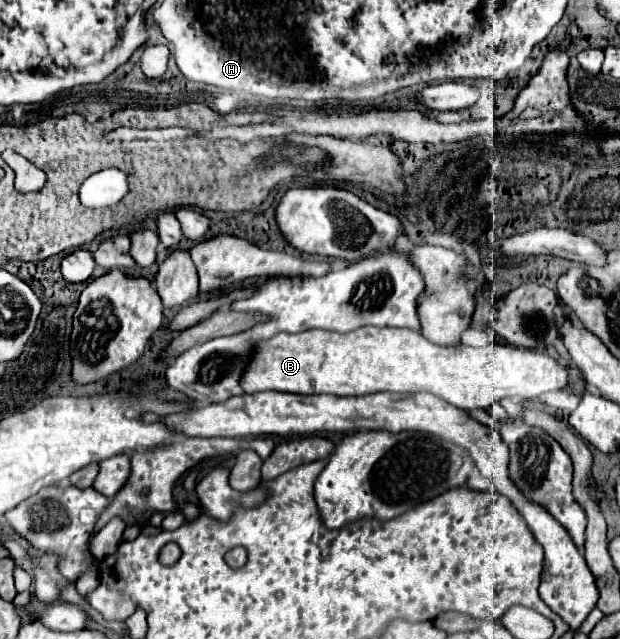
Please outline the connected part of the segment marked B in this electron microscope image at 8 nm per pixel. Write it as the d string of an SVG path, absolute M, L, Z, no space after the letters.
M363 327L351 333L327 333L311 329L299 335L279 333L263 349L259 349L259 357L255 357L255 365L247 369L247 377L243 377L243 391L257 393L257 391L283 391L283 393L297 393L297 395L313 395L313 393L329 393L337 397L351 397L351 395L369 395L379 391L391 393L419 393L427 391L433 393L447 403L463 409L489 409L493 403L501 399L515 399L515 401L533 401L543 393L557 391L569 387L569 369L559 365L551 355L543 349L525 349L515 345L485 345L485 347L469 347L469 345L455 345L455 347L441 347L423 337L421 331L413 329L397 329L397 327Z

